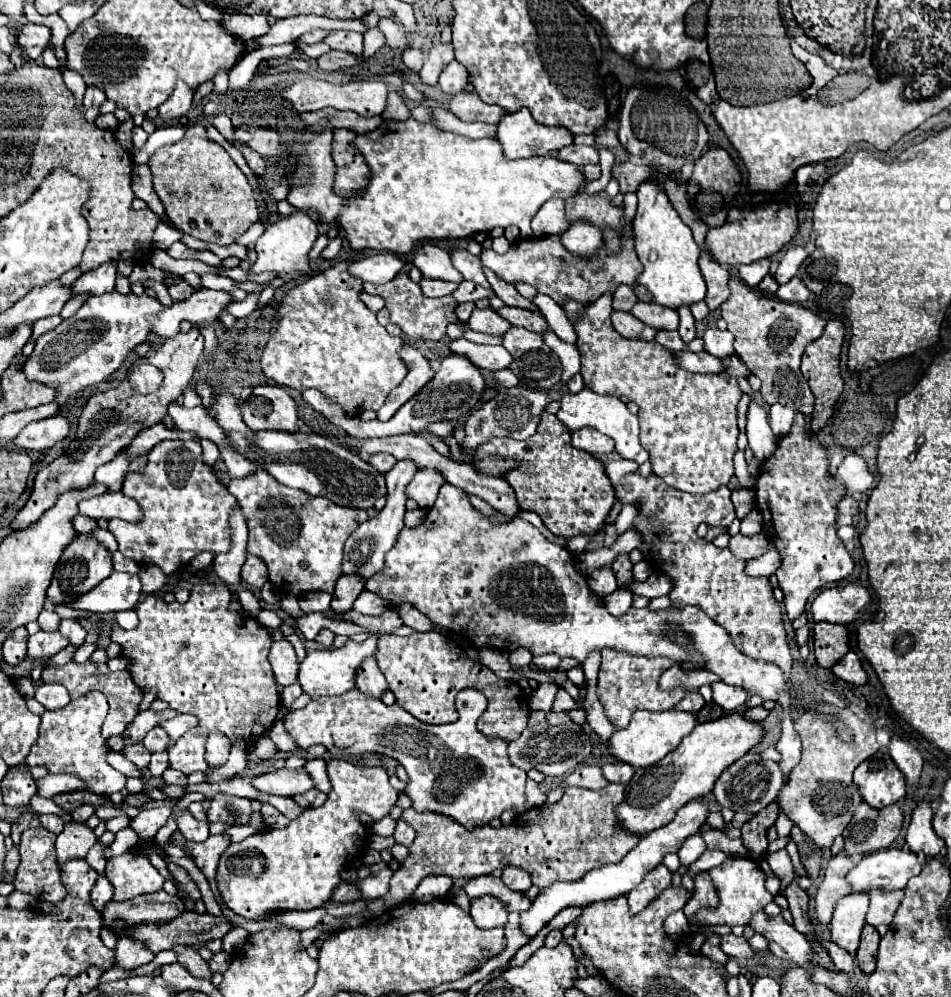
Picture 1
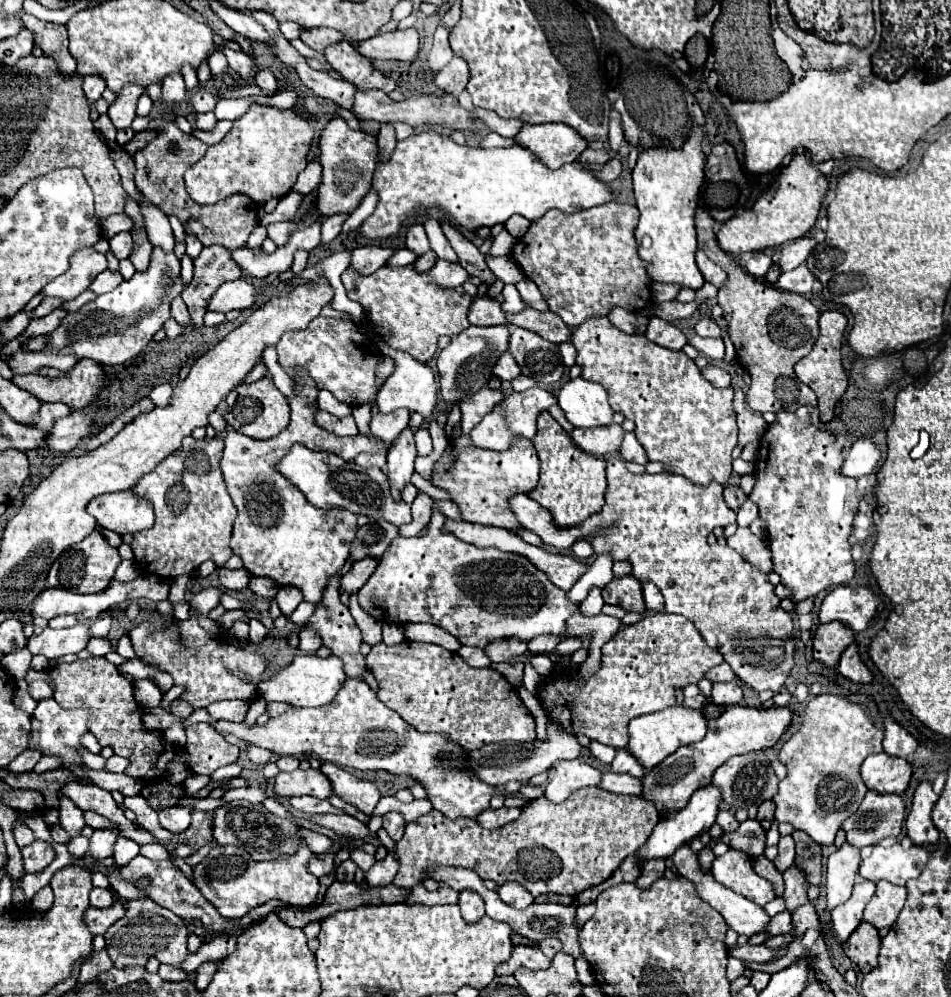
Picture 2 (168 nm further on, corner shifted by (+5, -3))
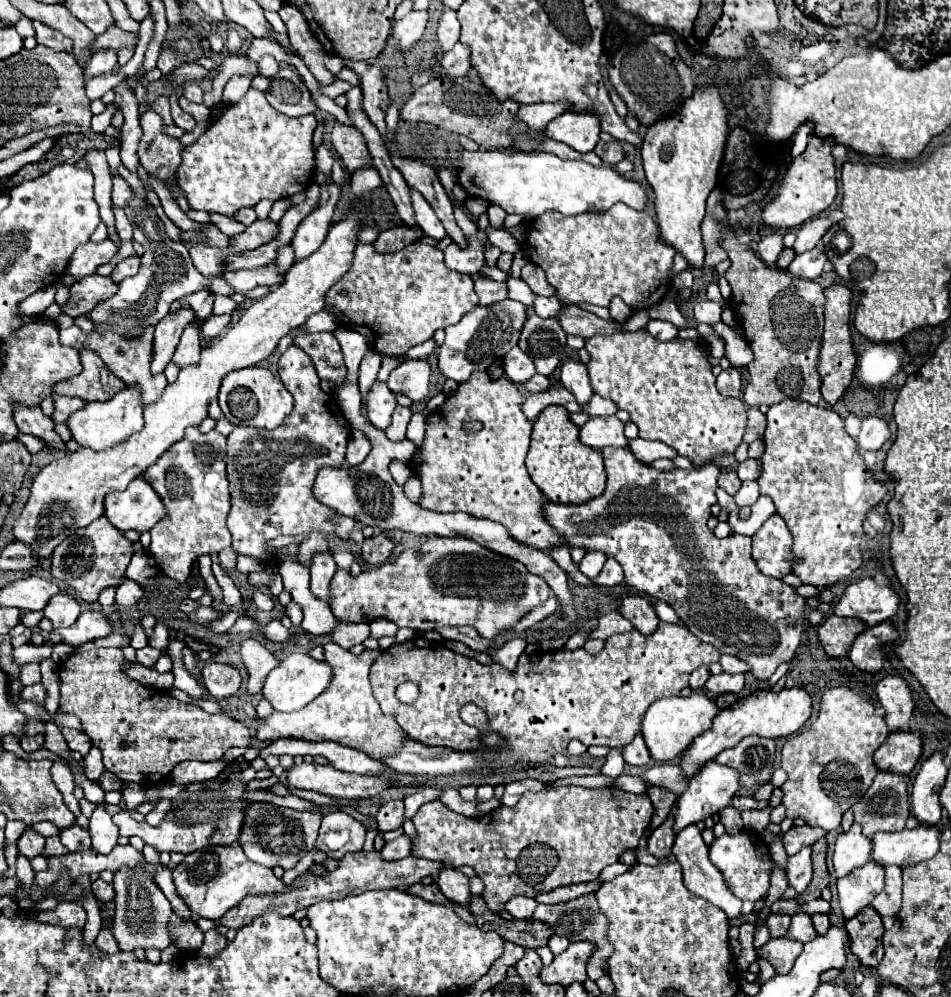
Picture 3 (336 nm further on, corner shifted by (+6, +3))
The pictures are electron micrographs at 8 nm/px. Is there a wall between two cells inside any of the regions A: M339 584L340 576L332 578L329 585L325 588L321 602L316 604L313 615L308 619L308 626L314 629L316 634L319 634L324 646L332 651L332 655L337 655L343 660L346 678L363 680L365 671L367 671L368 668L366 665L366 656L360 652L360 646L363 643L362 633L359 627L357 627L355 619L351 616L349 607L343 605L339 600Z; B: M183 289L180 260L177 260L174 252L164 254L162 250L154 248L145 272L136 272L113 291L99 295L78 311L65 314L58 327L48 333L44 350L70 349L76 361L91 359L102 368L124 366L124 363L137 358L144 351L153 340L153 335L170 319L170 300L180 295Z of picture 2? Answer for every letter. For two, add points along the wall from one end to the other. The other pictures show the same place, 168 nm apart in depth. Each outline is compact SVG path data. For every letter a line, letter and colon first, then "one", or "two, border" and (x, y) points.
A: one
B: one

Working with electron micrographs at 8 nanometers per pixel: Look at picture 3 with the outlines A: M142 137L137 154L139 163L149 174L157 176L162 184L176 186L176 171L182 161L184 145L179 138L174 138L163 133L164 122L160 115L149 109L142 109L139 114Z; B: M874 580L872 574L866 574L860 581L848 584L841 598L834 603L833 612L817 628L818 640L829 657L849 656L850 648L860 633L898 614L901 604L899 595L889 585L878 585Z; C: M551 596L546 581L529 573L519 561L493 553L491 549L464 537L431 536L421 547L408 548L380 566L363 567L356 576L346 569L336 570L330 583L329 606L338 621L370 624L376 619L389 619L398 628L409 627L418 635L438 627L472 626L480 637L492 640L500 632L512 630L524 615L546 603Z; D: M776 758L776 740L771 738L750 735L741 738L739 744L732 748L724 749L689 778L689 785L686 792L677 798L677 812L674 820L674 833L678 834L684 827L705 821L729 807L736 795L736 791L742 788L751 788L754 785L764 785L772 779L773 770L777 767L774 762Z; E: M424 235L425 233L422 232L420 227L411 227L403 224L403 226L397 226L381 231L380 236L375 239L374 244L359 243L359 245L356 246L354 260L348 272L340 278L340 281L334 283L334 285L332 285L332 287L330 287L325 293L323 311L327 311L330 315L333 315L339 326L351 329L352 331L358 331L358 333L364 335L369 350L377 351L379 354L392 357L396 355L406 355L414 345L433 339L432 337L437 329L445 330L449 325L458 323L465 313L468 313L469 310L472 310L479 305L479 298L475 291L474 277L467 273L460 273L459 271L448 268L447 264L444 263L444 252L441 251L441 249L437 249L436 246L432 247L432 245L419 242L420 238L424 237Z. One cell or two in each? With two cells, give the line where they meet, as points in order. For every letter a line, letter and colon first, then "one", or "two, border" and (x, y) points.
A: one
B: two, border (831, 613), (840, 616), (857, 617), (867, 626)
C: one
D: two, border (715, 760), (725, 766), (735, 768), (739, 773), (741, 786)
E: two, border (418, 242), (414, 241), (399, 250), (387, 252), (377, 252), (373, 244)

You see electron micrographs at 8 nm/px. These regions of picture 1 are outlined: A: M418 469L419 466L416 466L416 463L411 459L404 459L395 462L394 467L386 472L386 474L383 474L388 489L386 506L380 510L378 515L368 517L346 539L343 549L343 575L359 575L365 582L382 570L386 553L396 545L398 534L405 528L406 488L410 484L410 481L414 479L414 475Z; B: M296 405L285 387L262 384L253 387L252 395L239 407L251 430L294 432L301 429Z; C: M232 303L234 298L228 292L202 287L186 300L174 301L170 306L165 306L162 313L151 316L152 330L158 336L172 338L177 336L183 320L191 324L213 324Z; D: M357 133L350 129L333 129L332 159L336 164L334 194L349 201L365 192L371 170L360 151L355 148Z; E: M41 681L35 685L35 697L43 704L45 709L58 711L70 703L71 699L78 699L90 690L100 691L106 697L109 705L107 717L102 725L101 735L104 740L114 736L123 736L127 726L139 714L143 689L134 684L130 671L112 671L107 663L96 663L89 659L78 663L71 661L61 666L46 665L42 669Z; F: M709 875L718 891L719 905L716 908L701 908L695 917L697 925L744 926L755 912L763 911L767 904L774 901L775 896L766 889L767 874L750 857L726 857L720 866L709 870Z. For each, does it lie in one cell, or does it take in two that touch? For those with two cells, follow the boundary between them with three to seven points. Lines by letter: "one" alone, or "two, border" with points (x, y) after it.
A: one
B: one
C: one
D: one
E: two, border (40, 682), (61, 683), (65, 687), (70, 699)
F: one

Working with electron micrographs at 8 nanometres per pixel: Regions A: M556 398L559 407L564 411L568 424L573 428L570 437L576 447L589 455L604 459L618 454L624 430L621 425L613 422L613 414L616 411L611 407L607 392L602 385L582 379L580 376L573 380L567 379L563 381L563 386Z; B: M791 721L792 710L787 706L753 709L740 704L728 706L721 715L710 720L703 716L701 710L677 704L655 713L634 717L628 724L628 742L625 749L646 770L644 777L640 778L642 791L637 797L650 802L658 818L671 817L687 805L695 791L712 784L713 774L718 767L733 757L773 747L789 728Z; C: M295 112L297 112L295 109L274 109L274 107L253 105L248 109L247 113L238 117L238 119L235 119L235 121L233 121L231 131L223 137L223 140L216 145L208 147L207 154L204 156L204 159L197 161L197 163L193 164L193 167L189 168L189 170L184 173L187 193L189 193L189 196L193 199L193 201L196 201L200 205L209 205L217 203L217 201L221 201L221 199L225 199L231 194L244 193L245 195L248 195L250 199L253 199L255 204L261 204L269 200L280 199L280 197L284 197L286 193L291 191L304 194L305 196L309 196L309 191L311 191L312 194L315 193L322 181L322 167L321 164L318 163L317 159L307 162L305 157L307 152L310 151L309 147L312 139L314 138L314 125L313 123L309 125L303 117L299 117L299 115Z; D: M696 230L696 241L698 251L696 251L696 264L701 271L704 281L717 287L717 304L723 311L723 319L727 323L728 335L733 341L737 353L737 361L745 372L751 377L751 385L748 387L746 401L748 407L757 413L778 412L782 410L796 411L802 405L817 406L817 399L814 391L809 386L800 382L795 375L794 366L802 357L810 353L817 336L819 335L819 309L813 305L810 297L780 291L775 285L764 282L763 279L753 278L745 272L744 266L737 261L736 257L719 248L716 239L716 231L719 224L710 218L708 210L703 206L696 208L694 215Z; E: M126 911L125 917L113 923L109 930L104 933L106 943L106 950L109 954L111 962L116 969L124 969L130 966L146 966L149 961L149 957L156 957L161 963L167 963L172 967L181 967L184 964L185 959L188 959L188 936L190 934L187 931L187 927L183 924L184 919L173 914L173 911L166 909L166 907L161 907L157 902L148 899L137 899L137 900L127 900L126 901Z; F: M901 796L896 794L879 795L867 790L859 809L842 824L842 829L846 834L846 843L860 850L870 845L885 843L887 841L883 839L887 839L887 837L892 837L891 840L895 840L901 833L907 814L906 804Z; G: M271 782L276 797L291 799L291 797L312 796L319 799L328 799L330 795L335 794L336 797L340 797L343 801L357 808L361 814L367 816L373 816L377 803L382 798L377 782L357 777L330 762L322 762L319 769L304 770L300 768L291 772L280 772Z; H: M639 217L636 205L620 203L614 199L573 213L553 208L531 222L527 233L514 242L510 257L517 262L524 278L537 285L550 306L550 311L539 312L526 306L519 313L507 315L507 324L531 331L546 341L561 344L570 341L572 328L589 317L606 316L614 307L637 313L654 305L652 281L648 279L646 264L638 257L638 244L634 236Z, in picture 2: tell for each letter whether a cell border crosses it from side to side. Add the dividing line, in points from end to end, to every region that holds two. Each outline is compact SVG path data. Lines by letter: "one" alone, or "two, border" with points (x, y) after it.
A: two, border (613, 424), (593, 427), (573, 428)
B: two, border (708, 720), (706, 722), (706, 731), (699, 740), (680, 746), (658, 764), (646, 770)
C: two, border (307, 162), (298, 173), (291, 190)
D: two, border (698, 249), (717, 264), (726, 275), (726, 281), (718, 290)
E: one
F: one
G: two, border (317, 769), (328, 779), (333, 793)
H: two, border (550, 311), (561, 318), (571, 328)

